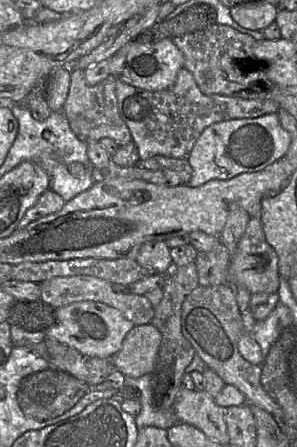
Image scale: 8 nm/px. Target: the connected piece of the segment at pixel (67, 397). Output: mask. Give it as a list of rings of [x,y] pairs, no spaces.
[[[47,369],[29,374],[20,381],[17,401],[25,415],[42,421],[72,408],[88,390],[89,385],[85,381],[61,370]]]

